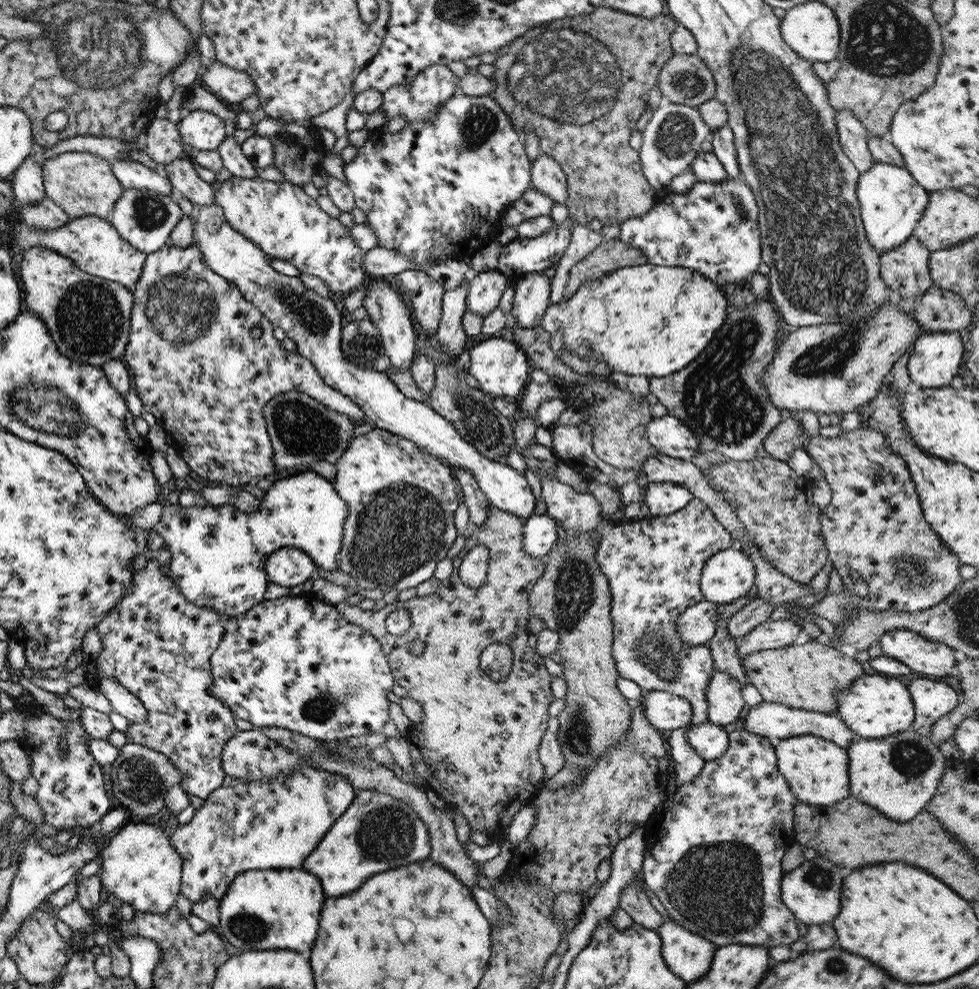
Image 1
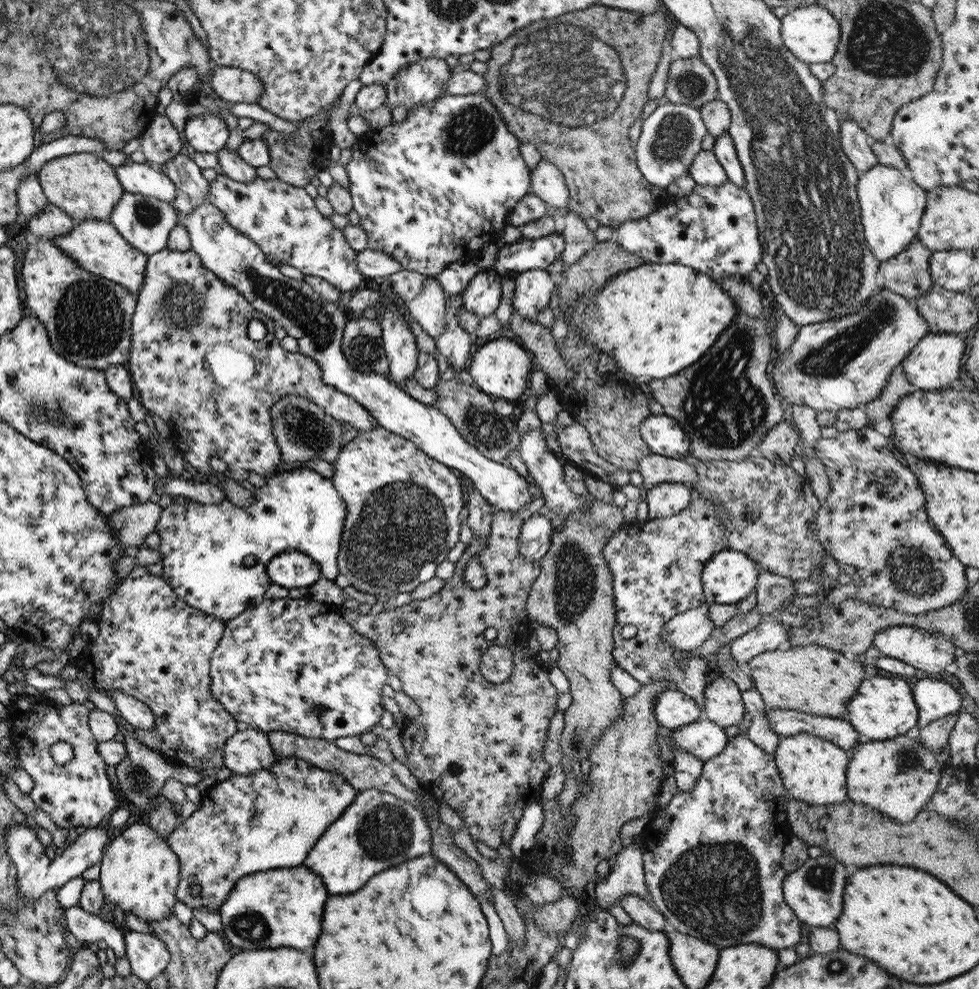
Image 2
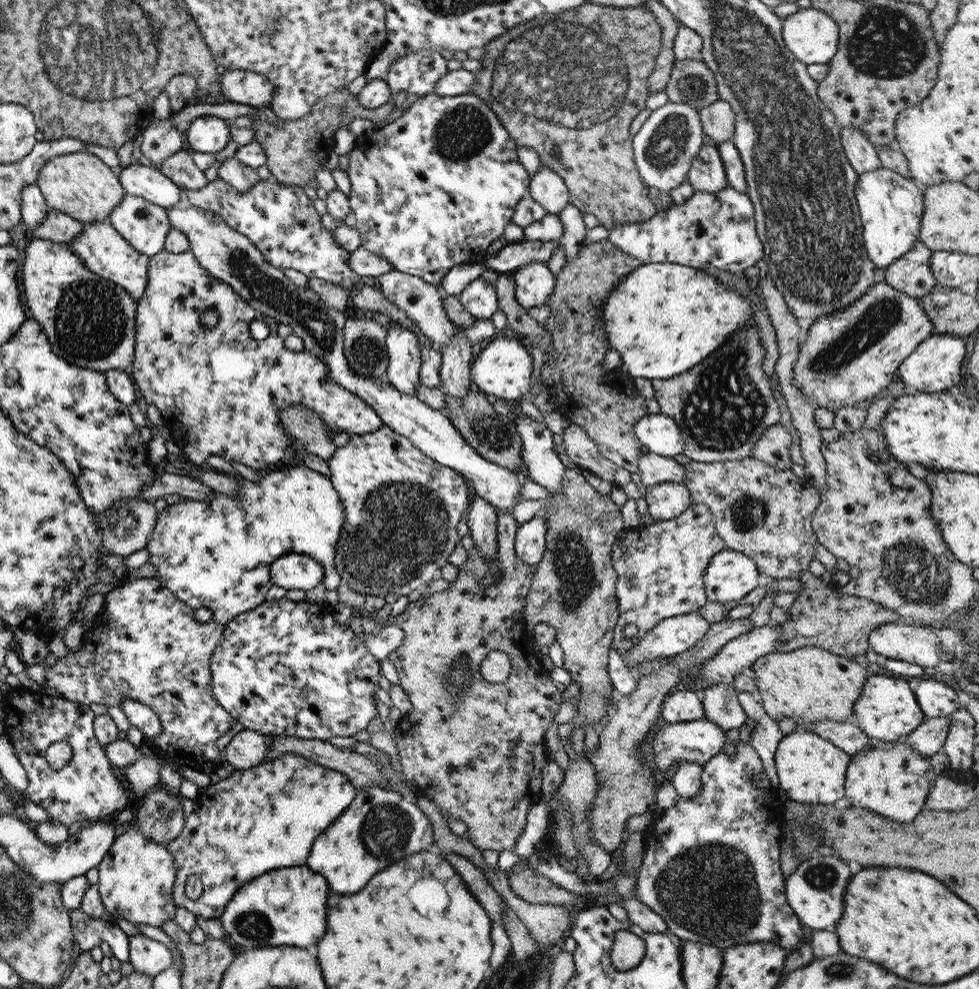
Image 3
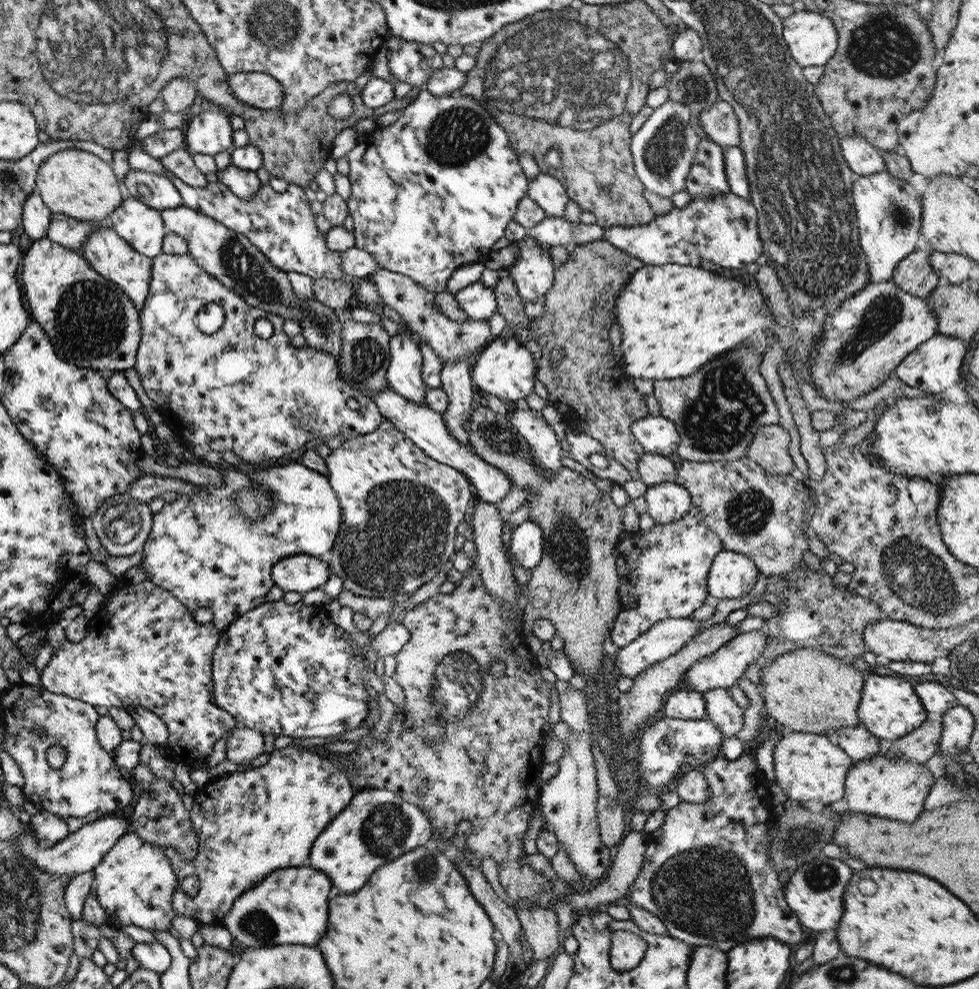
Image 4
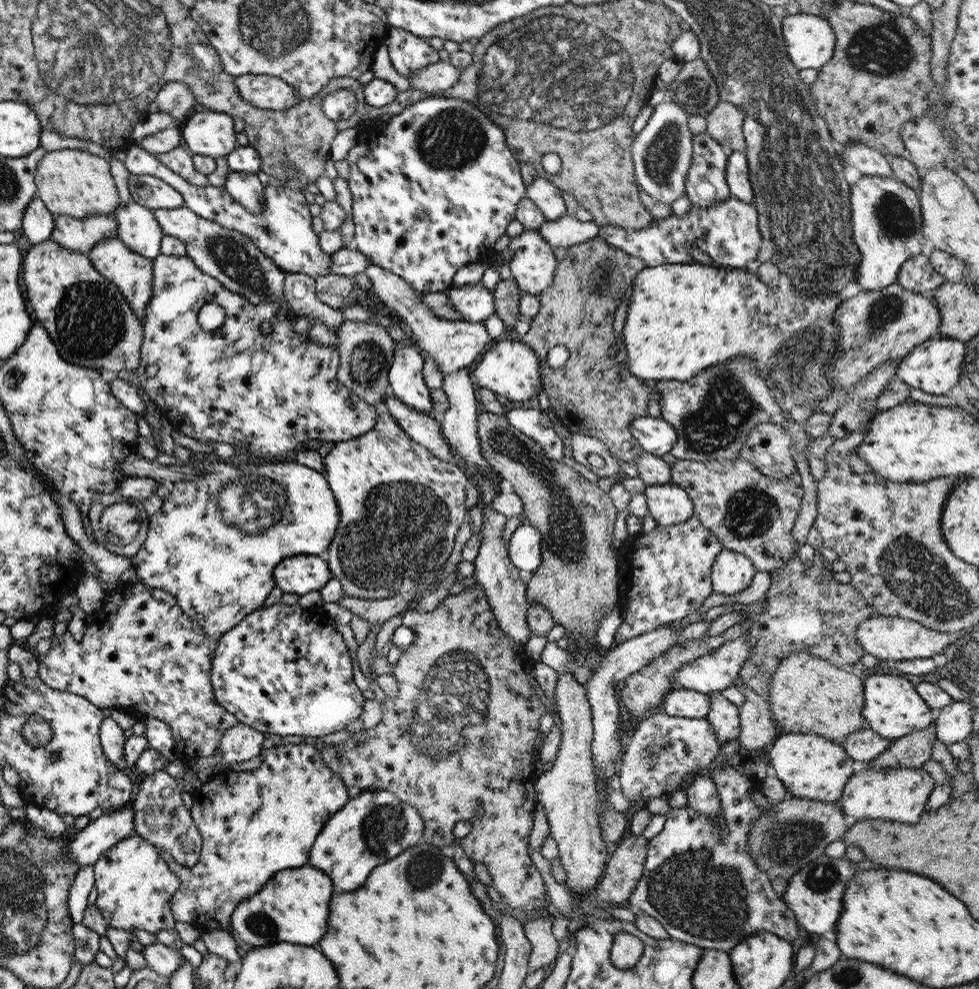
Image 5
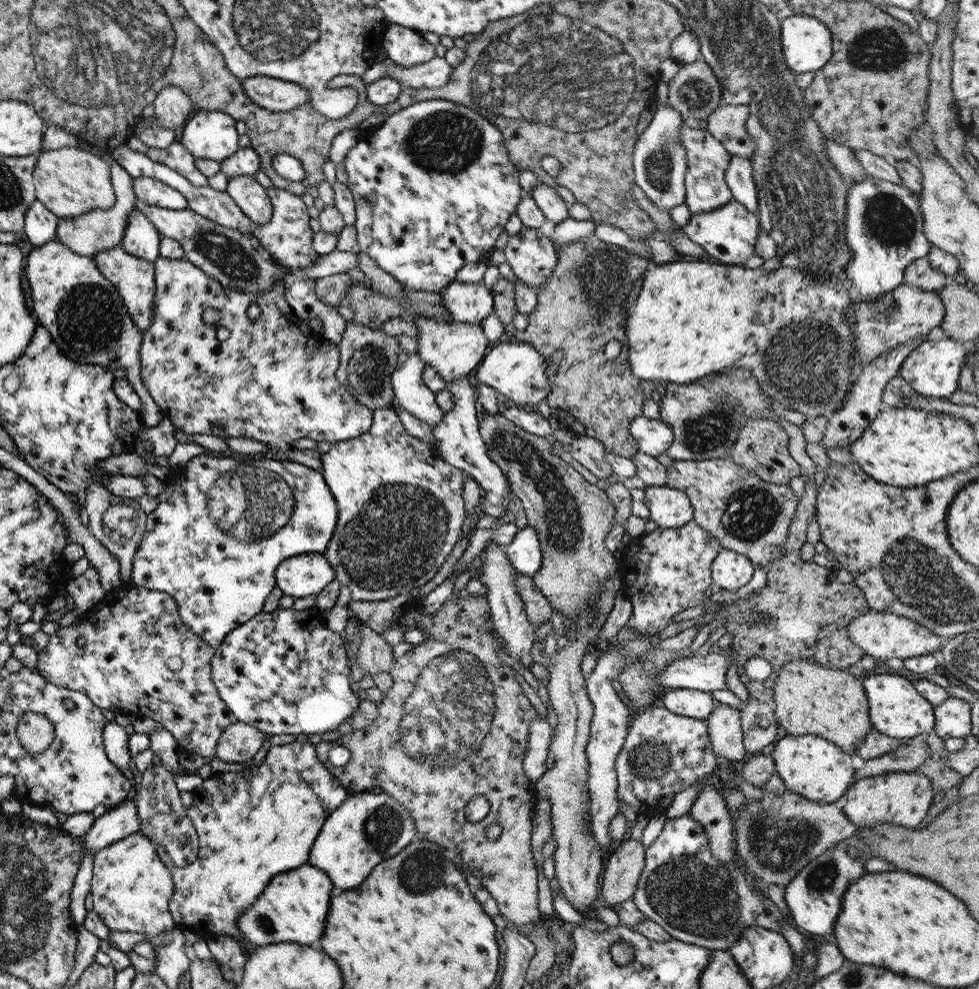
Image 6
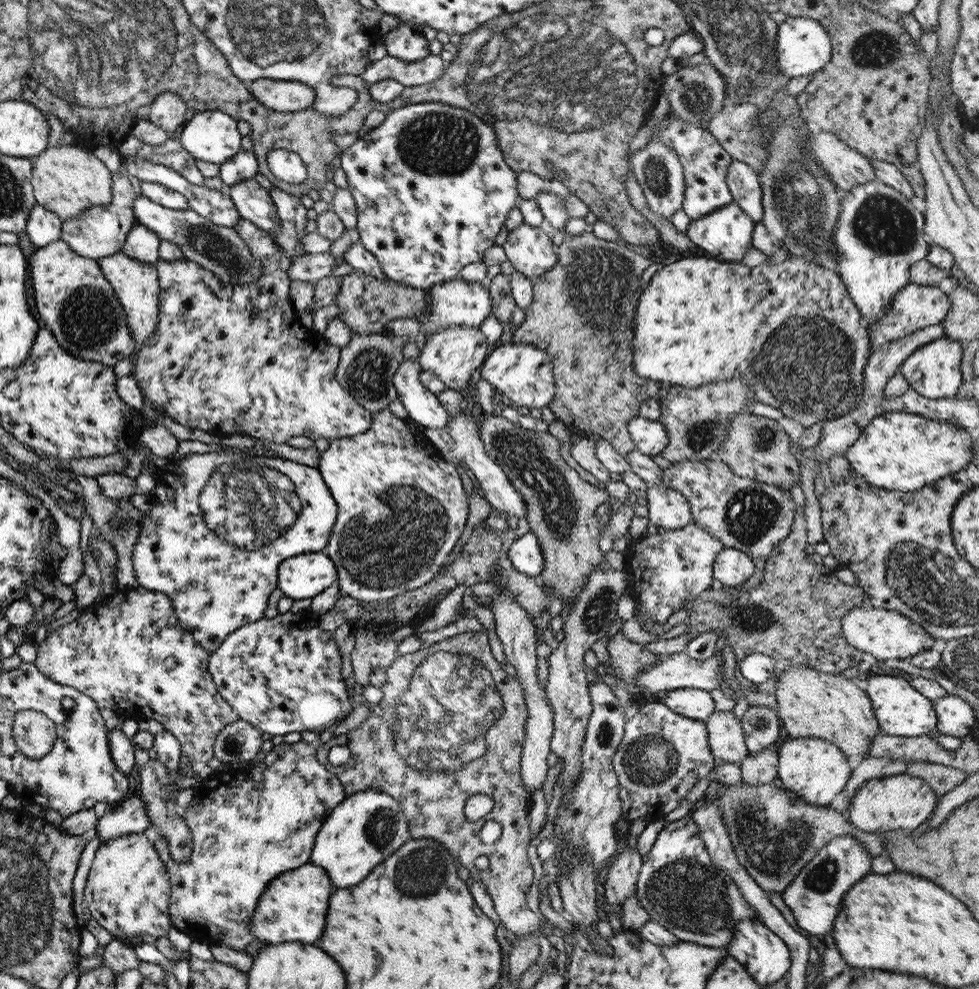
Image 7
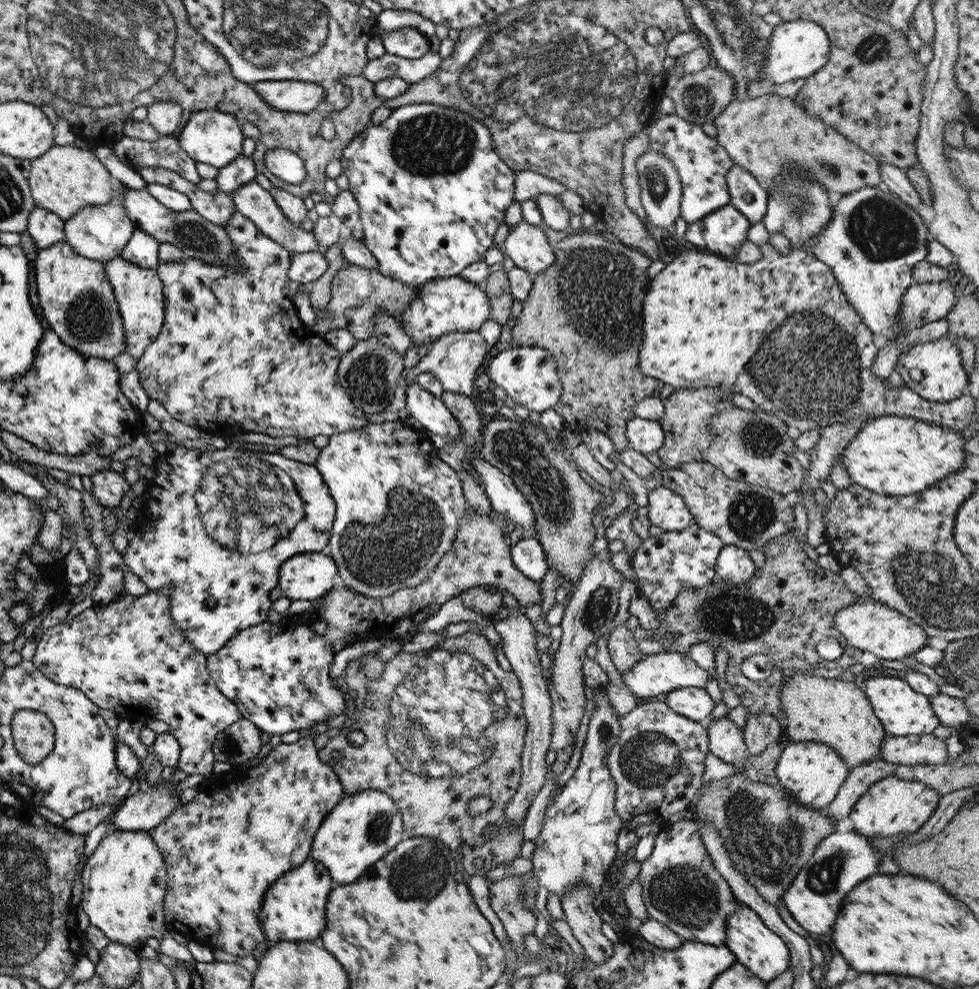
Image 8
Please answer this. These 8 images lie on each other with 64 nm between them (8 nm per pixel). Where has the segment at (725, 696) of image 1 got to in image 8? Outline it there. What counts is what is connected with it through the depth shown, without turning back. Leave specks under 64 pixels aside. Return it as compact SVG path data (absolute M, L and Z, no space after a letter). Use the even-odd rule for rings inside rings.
M726 716L711 719L706 728L708 752L727 764L740 764L745 756L742 730Z

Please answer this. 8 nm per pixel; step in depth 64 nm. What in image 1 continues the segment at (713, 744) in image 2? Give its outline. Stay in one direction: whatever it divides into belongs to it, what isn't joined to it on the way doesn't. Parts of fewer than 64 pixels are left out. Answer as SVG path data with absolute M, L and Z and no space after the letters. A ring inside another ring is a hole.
M709 721L689 725L686 739L691 750L704 762L719 758L727 751L728 734L722 726Z

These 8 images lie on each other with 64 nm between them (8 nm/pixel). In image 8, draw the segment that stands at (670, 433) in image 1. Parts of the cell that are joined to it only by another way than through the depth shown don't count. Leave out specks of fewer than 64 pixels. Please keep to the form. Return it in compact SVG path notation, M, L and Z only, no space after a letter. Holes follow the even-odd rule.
M643 418L630 419L626 423L625 436L629 441L628 446L642 455L659 450L664 441L660 424Z

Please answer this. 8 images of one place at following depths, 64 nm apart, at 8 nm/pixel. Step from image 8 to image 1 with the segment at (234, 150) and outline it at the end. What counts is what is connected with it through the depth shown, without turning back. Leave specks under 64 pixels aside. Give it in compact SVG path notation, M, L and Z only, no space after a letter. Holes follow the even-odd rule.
M199 109L189 111L176 125L180 141L189 144L194 152L216 150L226 137L223 126L214 113Z

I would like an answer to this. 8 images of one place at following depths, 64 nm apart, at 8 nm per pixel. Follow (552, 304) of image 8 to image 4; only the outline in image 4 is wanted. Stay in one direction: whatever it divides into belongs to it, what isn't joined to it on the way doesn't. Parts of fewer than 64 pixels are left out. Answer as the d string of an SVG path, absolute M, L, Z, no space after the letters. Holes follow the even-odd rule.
M603 240L572 246L568 249L568 259L554 271L551 289L547 290L541 300L541 317L532 319L529 325L529 336L540 347L541 358L536 377L548 392L548 404L561 414L568 430L585 433L594 438L603 447L603 455L606 458L613 458L630 473L636 472L637 461L644 453L641 445L631 434L630 424L648 415L647 396L637 392L633 378L624 371L621 351L617 361L612 359L612 346L607 332L611 326L611 316L614 316L615 298L629 282L631 274L644 265L638 258L629 256ZM553 349L563 351L563 358L556 365L551 365L548 361L549 353Z

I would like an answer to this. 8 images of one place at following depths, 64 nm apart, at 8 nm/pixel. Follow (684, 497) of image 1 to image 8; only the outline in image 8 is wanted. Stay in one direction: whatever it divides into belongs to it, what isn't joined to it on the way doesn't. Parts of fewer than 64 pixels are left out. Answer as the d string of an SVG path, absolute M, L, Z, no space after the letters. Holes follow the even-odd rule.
M661 486L648 491L643 512L650 524L667 532L683 530L693 522L683 499L671 489Z

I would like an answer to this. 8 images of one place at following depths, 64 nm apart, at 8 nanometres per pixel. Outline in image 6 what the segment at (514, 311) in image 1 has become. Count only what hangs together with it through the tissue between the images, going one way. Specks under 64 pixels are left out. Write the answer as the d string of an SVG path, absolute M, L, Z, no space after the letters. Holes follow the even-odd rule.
M522 226L517 234L511 234L502 251L515 279L531 289L545 285L556 266L552 241L533 228Z

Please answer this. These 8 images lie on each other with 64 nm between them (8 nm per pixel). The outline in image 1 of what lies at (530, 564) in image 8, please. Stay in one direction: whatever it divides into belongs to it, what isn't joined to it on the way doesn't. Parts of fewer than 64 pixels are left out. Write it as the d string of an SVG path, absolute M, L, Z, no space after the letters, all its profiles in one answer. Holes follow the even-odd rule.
M531 514L525 522L520 522L523 552L533 558L542 558L549 553L557 540L555 522L555 519L545 514Z

